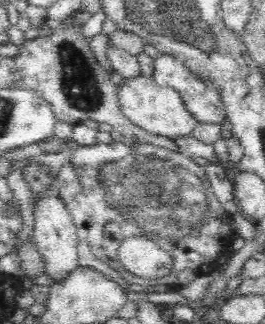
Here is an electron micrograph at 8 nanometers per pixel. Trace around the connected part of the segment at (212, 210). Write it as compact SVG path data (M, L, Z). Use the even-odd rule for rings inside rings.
M95 144L79 146L72 151L72 163L76 166L81 191L66 205L73 216L78 239L85 240L98 260L105 262L128 282L138 281L122 264L118 256L118 249L124 239L133 236L145 236L152 239L157 247L165 249L173 257L173 268L166 277L157 279L155 284L188 286L197 281L201 275L214 274L215 268L223 266L227 257L232 254L230 246L237 239L237 232L233 231L232 214L227 211L215 195L212 183L204 170L204 163L187 156L179 150L171 151L153 144L133 145L132 148L124 144ZM111 219L121 224L121 230L116 235L109 235L104 231L105 225Z

